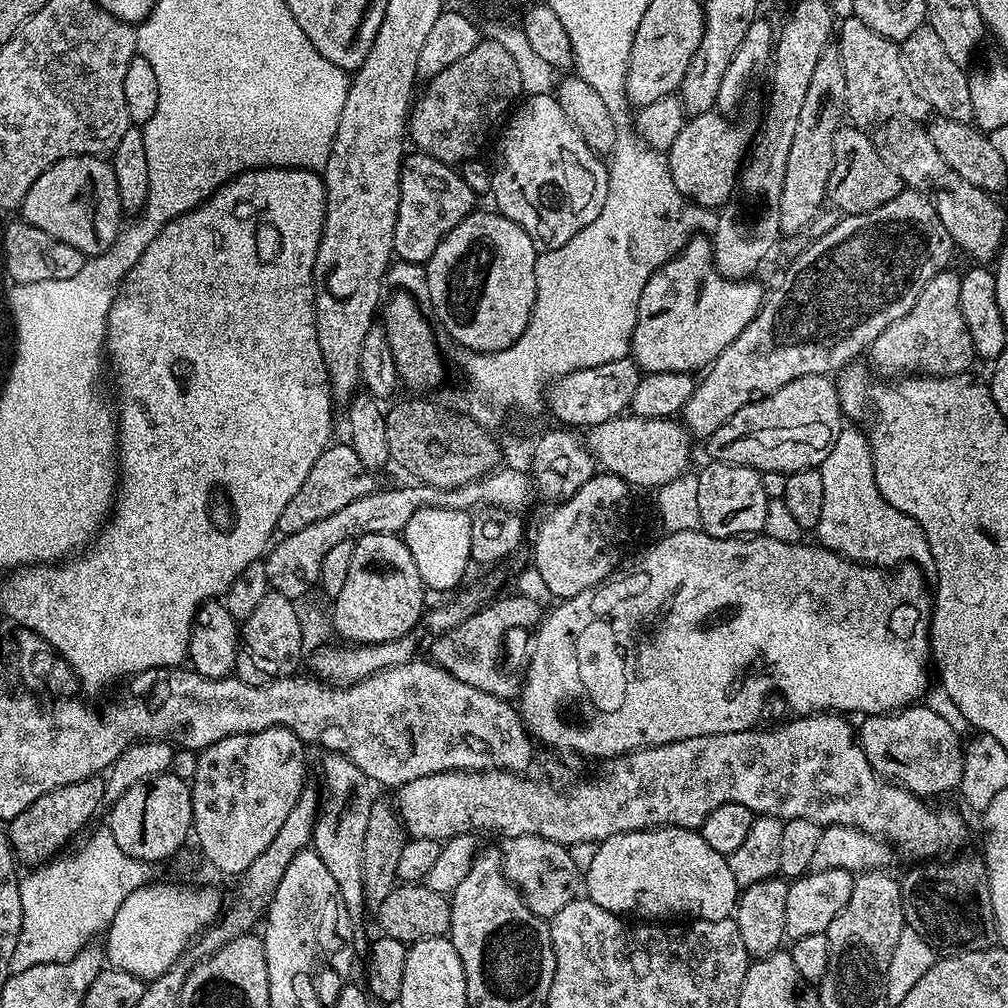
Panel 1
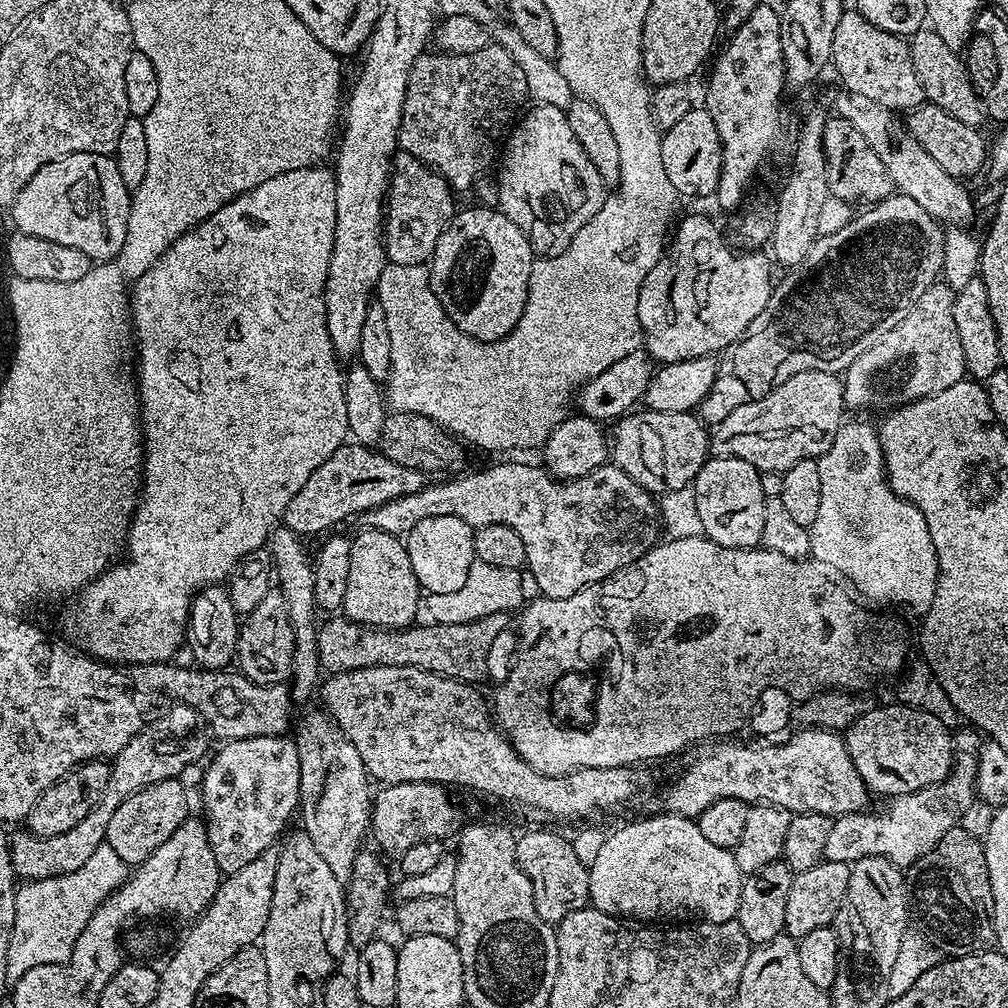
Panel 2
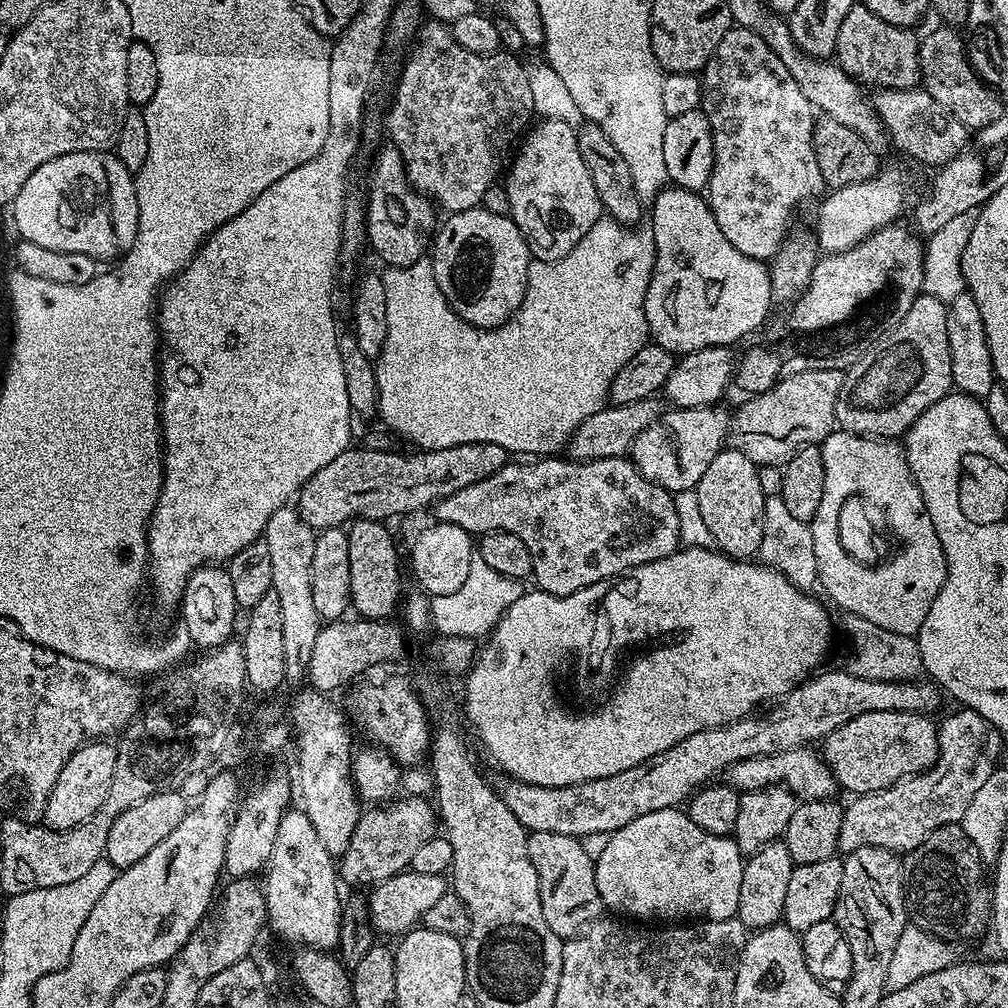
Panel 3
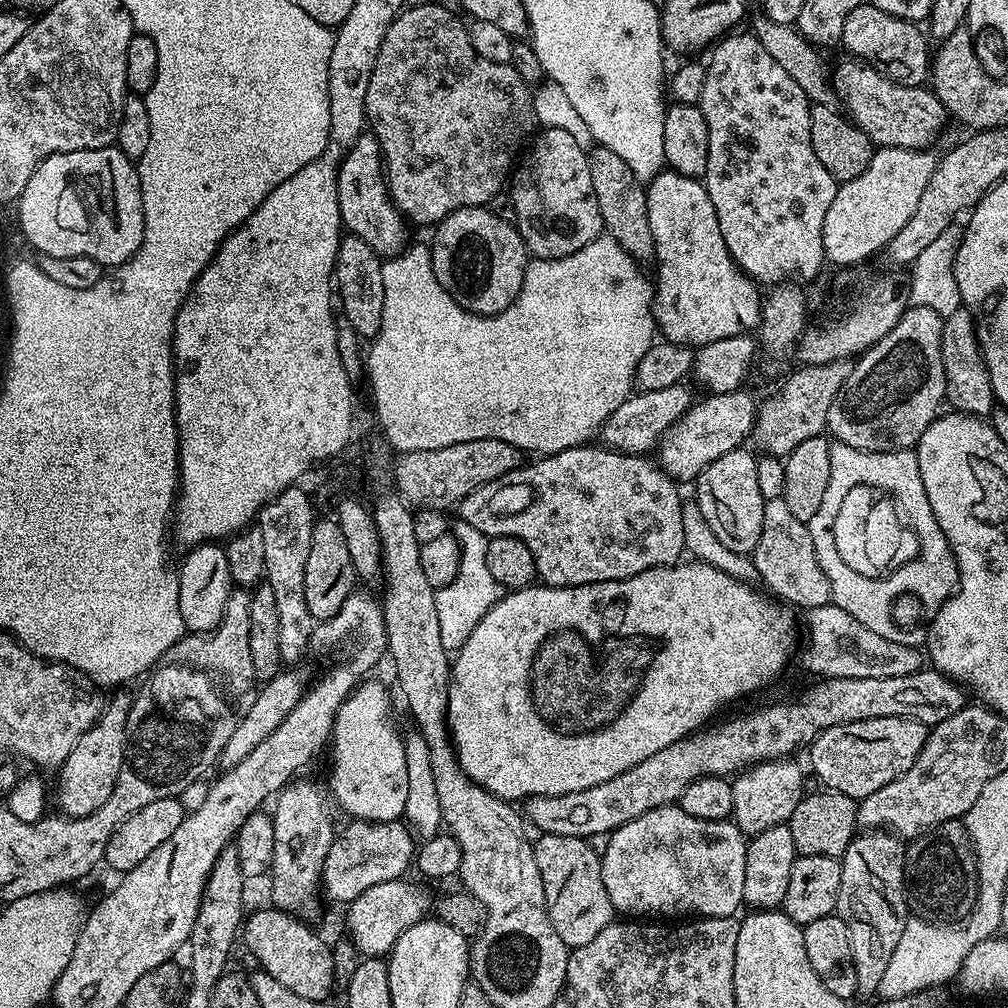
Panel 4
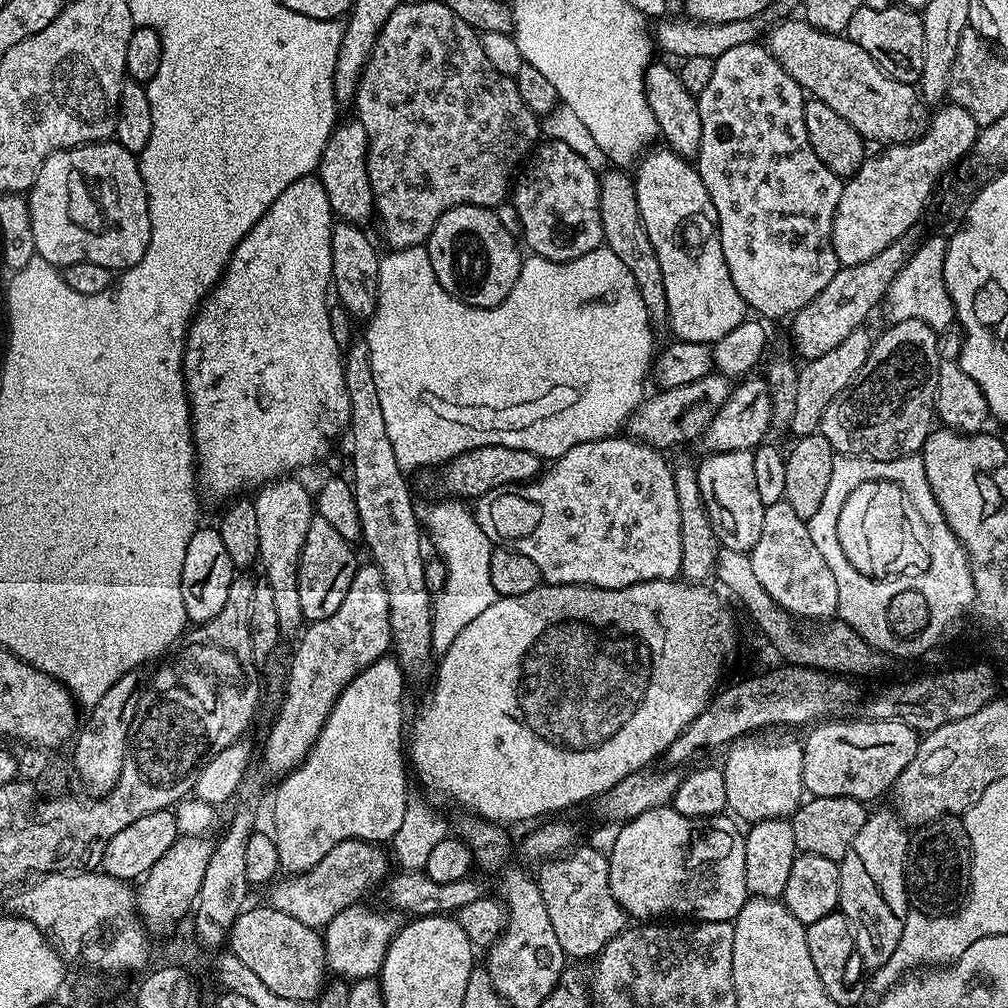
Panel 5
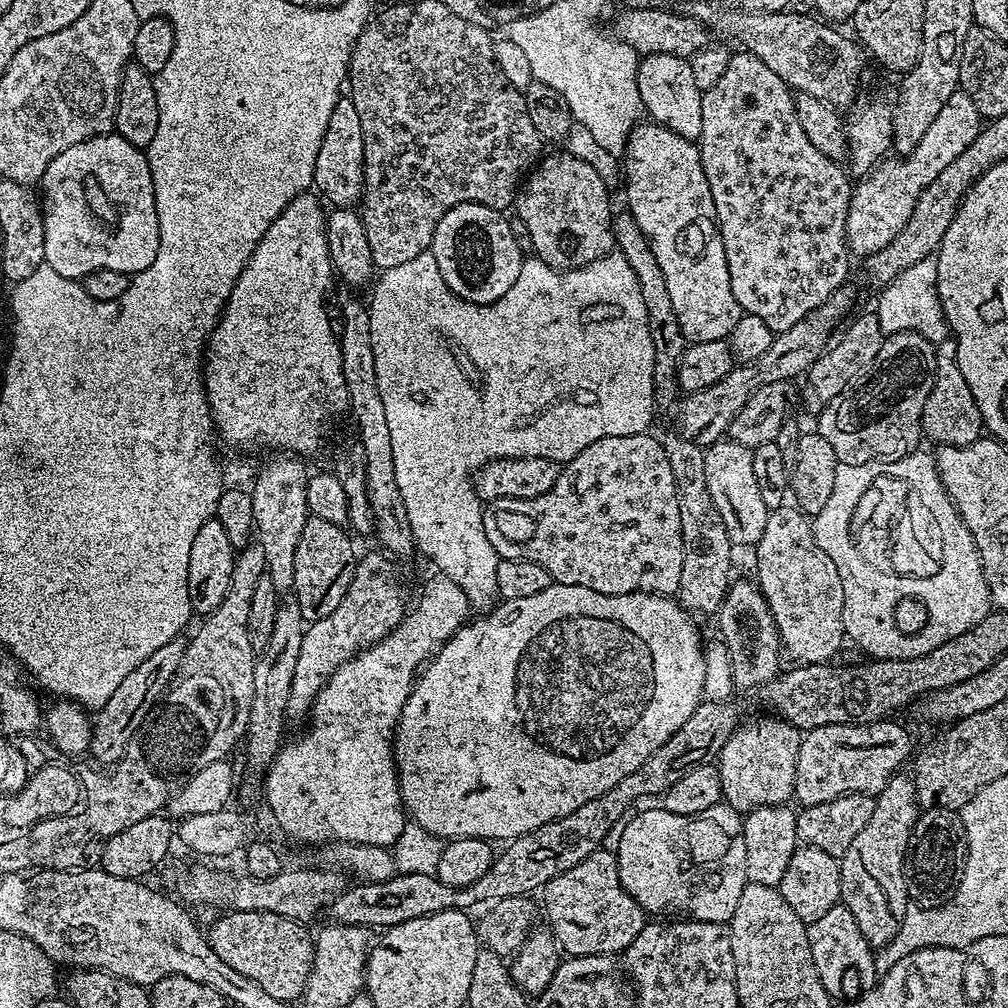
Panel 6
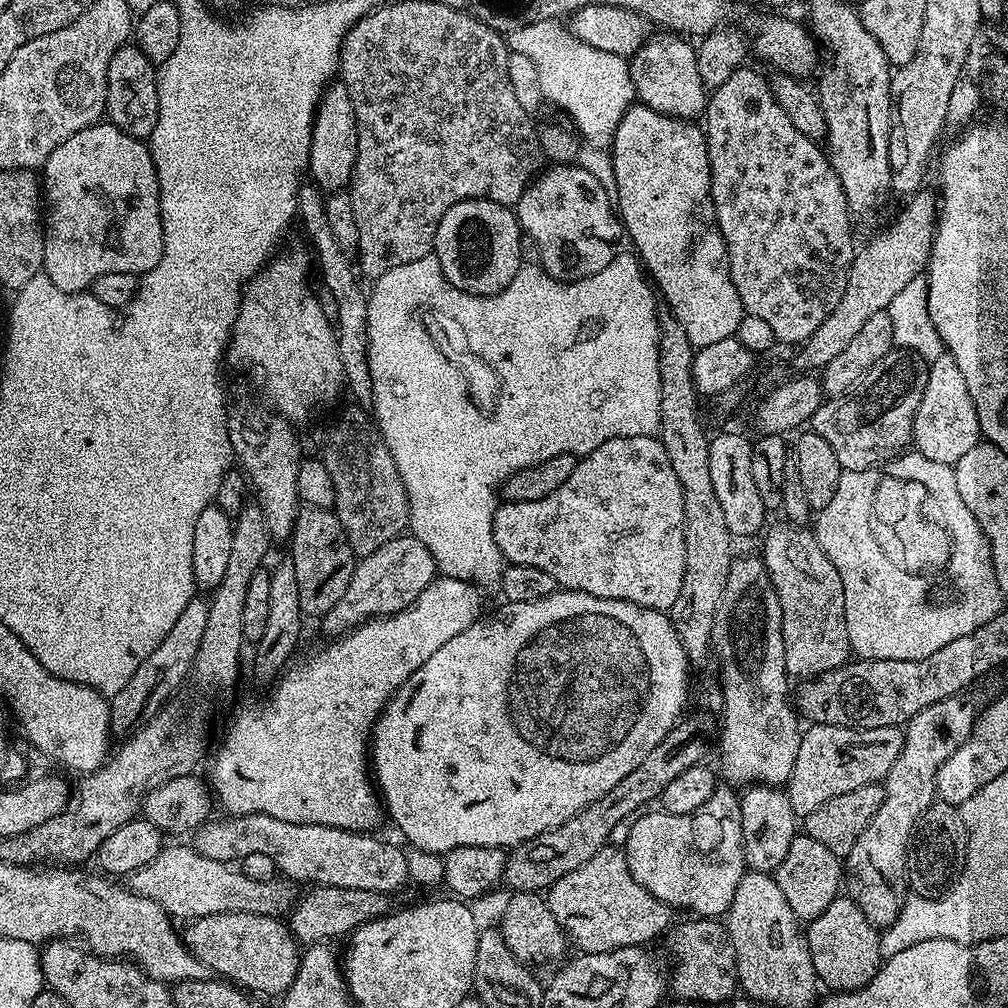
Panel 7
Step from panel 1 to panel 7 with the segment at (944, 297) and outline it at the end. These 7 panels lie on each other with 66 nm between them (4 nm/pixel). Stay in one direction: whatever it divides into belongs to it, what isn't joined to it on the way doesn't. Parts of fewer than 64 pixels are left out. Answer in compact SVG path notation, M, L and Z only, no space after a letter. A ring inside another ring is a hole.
M887 352L847 392L825 399L812 415L811 431L830 442L841 469L857 472L887 464L912 444L914 414L918 414L927 377L928 364L917 352Z

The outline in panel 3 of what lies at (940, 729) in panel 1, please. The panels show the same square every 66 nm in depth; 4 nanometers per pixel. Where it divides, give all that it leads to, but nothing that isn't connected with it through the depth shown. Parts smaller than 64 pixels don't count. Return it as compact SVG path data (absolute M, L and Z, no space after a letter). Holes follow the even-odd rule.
M874 710L874 714L858 714L858 718L825 736L822 752L832 765L839 787L852 792L848 794L877 792L931 768L940 753L938 724L932 719L922 712Z

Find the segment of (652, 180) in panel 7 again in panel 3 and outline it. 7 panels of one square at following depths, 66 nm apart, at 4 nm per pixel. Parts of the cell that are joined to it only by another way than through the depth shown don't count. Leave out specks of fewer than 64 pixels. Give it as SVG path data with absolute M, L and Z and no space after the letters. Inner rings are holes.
M665 186L651 201L650 231L656 249L656 261L644 299L648 335L658 346L673 354L702 350L706 346L736 346L743 336L764 324L768 311L774 308L769 265L755 260L730 246L726 234L718 226L712 208L700 192Z

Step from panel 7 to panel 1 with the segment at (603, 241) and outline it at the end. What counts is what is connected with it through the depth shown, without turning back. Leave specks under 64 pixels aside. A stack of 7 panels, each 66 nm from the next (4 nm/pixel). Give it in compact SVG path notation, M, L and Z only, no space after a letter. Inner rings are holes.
M549 93L521 99L503 128L499 133L500 165L492 172L490 196L496 199L495 207L501 216L526 230L537 249L566 246L578 230L602 214L608 189L605 161L586 146L555 95Z

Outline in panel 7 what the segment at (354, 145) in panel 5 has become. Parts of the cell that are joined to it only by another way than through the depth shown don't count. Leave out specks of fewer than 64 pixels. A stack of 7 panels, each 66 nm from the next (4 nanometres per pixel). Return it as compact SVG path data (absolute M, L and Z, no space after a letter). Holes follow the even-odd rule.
M333 83L324 89L324 97L320 99L320 104L316 108L306 169L311 183L315 184L321 193L339 192L351 185L352 167L356 165L357 142L358 126L354 118L354 106L350 102L350 94L344 89L343 84Z

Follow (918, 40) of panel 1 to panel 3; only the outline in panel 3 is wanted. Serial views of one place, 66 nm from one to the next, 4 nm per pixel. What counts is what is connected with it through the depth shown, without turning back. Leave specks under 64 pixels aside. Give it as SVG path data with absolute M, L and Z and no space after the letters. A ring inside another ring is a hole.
M939 26L933 32L919 37L920 41L920 84L925 92L934 98L934 102L946 106L958 122L962 122L970 130L979 130L990 126L1006 112L1005 101L1001 100L979 74L972 69L968 60L966 40L953 27Z

